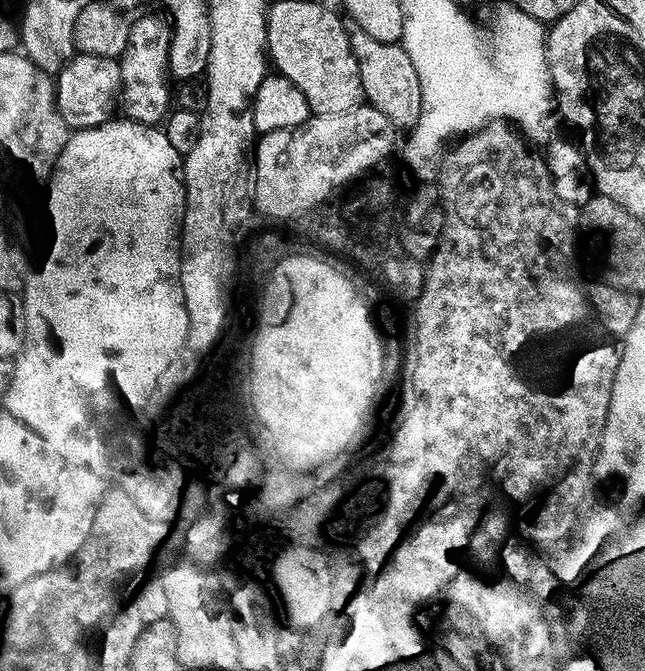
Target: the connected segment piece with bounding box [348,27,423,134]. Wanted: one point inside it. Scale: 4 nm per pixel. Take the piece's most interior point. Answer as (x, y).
(390, 82)

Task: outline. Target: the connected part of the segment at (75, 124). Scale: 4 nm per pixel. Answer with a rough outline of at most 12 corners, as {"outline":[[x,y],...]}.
{"outline":[[77,54],[59,69],[69,129],[117,115],[119,60]]}

